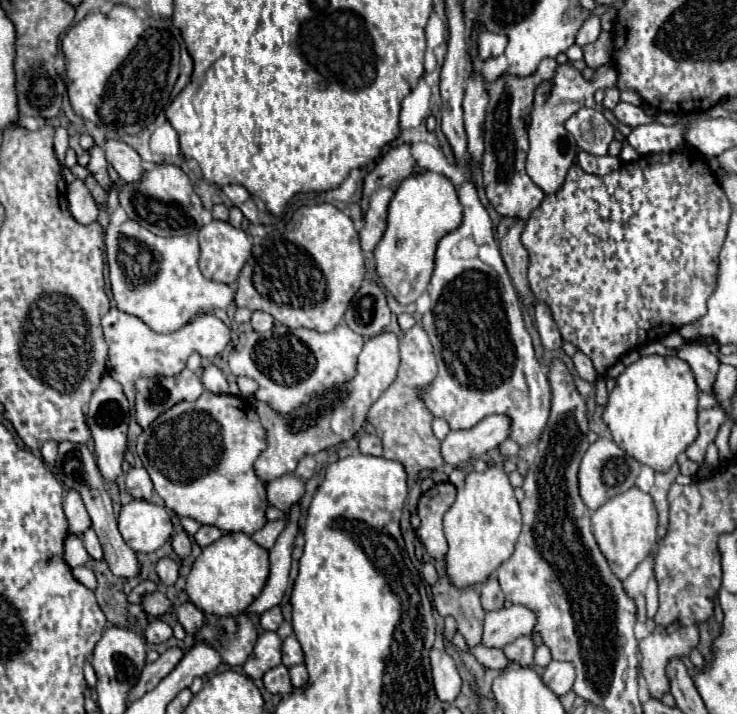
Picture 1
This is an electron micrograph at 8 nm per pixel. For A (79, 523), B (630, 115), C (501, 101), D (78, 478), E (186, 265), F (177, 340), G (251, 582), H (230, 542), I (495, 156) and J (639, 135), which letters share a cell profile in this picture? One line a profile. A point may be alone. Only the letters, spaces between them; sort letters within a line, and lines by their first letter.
A
B
C I
D
E
F
G H
J

